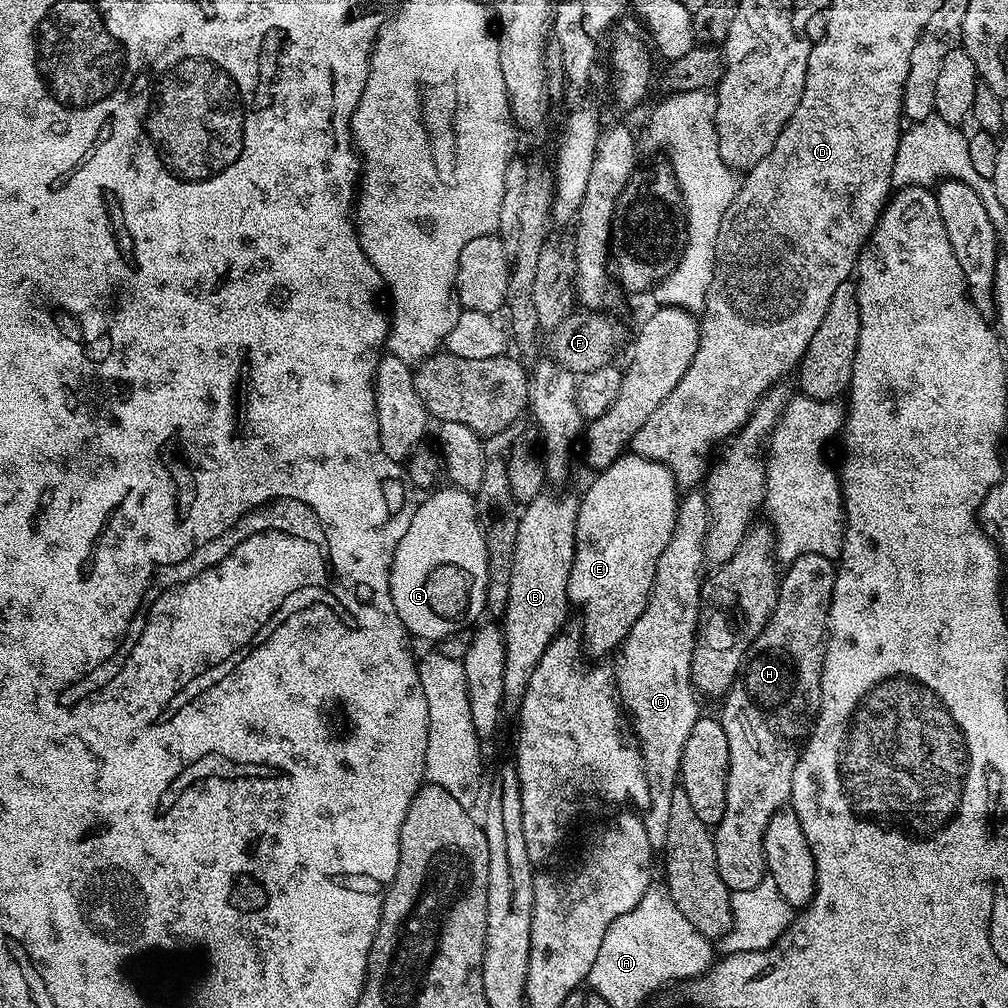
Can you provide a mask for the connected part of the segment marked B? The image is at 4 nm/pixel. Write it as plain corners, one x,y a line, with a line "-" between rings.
541,494
523,505
518,522
518,542
514,542
514,566
510,570
510,598
506,602
506,610
502,617
502,629
505,642
505,686
503,707
519,709
526,694
526,686
530,686
530,674
538,662
542,662
542,654
546,654
546,646
565,627
564,619
568,616
570,601
568,583
570,570
574,562
576,549
576,509
577,497
548,496

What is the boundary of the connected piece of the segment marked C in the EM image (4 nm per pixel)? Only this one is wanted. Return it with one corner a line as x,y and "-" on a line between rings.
700,490
685,491
676,510
674,534
670,542
666,542
662,558
658,558
646,610
642,610
638,622
630,626
630,634
626,634
615,657
616,694
630,721
631,731
632,728
636,731
634,740
640,750
640,759
644,761
649,798
642,819
653,850
663,849
666,842
670,798
680,779
682,750
690,730
694,730
694,722
698,722
702,715
696,701
698,693
692,684
692,655
696,630
700,627
700,590
706,569
704,543
707,529
707,495

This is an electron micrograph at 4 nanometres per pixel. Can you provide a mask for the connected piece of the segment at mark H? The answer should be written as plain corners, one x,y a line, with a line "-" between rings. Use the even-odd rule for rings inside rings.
802,554
798,559
791,561
787,565
788,573
783,573
780,581
780,597
776,599
776,605
772,611
772,619
754,638
750,650
744,655
744,663
740,666
740,672
736,675
736,680
732,684
726,695
723,697
724,709
718,712
720,725
726,730
726,742
730,745
730,766
728,767
728,777
726,778
726,814
714,826
714,854
717,858
718,874
721,875
722,882
726,884
731,893
750,890
753,886
758,886
758,882
766,879
766,869
764,867
764,835
766,826
770,818
779,808
785,807
792,799
792,783
794,782
794,768
800,761
800,751
804,748
808,739
808,733
812,730
812,725
816,722
816,716
820,713
820,695
822,694
822,662
824,661
824,645
828,643
828,615
830,614
830,602
832,601
832,591
836,581
837,565
830,558
822,554

